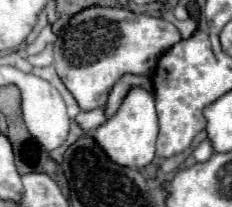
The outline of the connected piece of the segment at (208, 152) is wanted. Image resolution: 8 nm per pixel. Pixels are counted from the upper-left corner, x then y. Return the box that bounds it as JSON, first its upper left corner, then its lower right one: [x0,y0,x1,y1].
[194,139,214,161]

